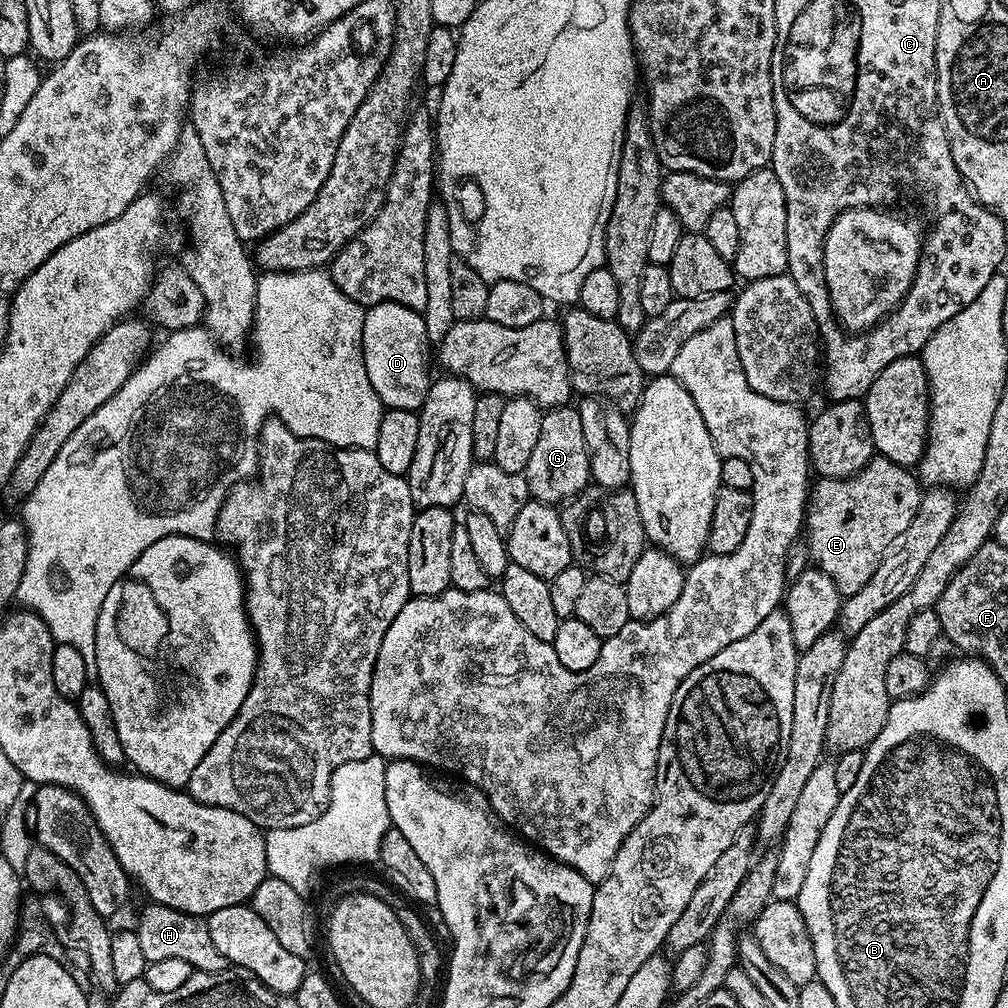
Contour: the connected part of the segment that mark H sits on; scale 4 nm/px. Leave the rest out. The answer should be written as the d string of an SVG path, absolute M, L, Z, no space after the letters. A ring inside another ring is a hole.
M151 902L145 905L140 912L140 921L134 924L134 931L138 934L142 954L146 954L149 962L162 958L182 958L182 962L190 962L190 966L197 972L222 972L229 967L227 958L210 938L207 919L174 910L170 906Z

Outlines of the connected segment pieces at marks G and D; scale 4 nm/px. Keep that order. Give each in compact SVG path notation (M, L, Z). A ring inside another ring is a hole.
M576 406L549 408L542 418L542 430L538 433L538 443L530 454L530 462L523 473L528 483L531 499L541 500L553 506L571 502L589 487L590 458L586 450L586 437L582 434L582 418Z
M394 302L371 305L365 311L362 326L362 354L366 362L366 374L370 374L370 386L380 401L388 408L418 410L424 405L428 393L430 375L424 365L424 355L430 351L426 322L417 309Z

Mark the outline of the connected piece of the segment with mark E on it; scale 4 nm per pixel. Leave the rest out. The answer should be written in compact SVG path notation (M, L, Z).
M879 454L873 455L871 462L861 472L855 472L841 480L820 478L811 485L806 505L806 552L815 567L834 578L834 586L838 586L841 597L852 596L862 590L870 578L874 578L874 570L878 570L898 534L910 526L910 518L914 518L918 510L921 495L922 484L915 471L909 470L905 465L890 462Z

